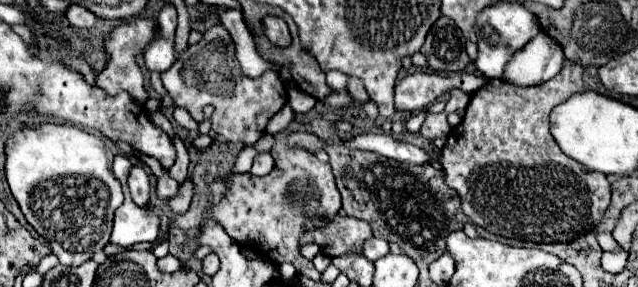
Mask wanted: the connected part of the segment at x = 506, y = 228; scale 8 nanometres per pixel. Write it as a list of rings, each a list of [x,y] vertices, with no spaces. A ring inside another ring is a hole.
[[[570,63],[542,85],[516,87],[502,79],[490,79],[480,91],[472,93],[462,123],[452,129],[442,147],[440,165],[474,225],[506,239],[558,243],[560,233],[568,233],[566,241],[572,241],[602,221],[610,205],[606,175],[588,171],[564,155],[548,129],[552,107],[580,91],[584,91],[582,67]],[[560,209],[566,211],[562,225]]]

